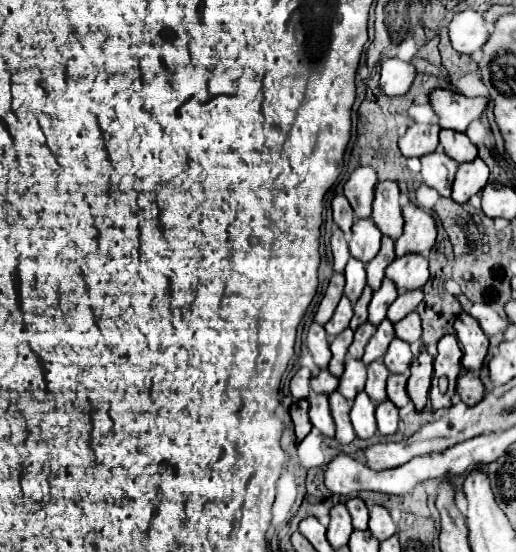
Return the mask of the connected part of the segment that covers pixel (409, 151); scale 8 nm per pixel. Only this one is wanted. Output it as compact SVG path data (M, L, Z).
M410 125L400 137L398 147L404 157L422 157L438 147L438 125Z

